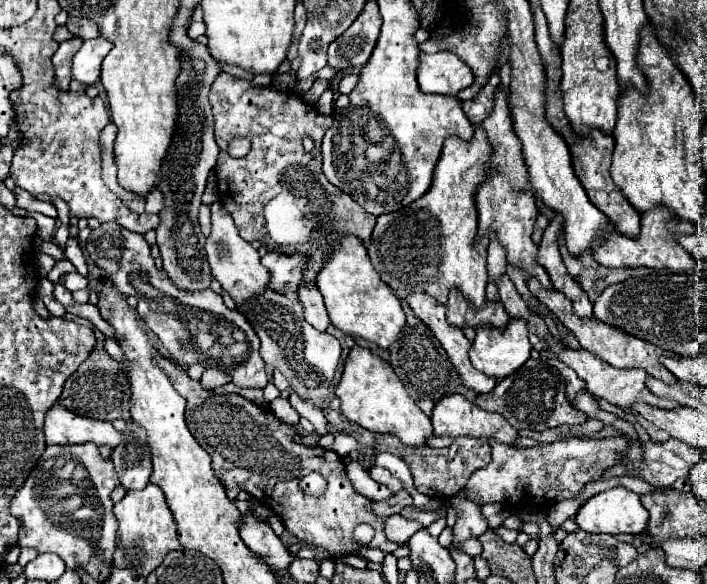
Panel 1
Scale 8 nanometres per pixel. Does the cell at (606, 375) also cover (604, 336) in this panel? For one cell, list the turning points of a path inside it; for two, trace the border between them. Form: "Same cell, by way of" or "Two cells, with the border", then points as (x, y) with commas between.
Two cells, with the border (582, 349), (598, 356), (607, 364), (613, 366), (613, 368), (618, 368), (619, 370), (640, 368), (647, 372), (650, 377)

